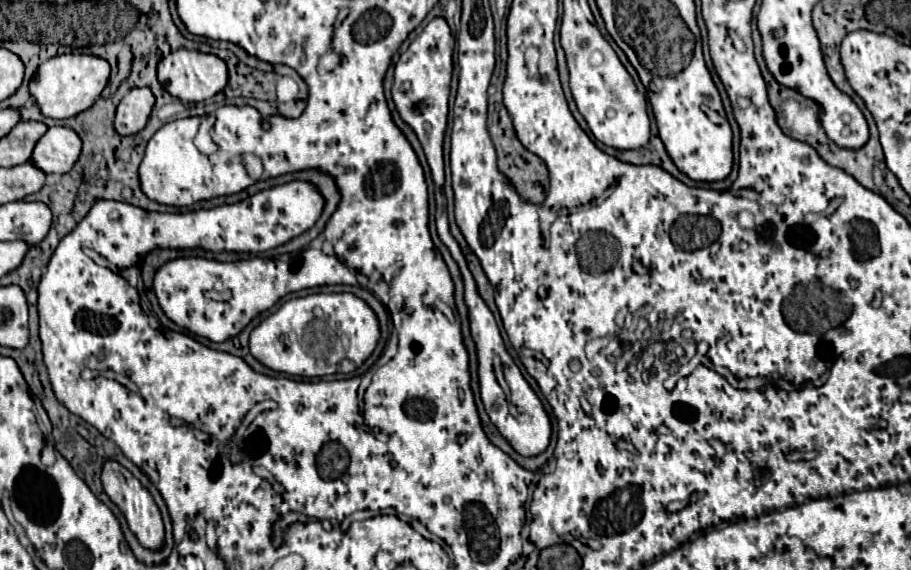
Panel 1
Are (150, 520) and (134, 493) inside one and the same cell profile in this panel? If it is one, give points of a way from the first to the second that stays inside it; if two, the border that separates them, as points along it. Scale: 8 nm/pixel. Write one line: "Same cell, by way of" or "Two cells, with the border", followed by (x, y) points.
Same cell, by way of (148, 520), (143, 501)

